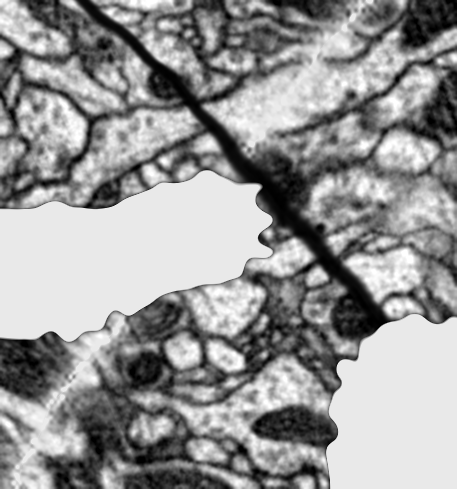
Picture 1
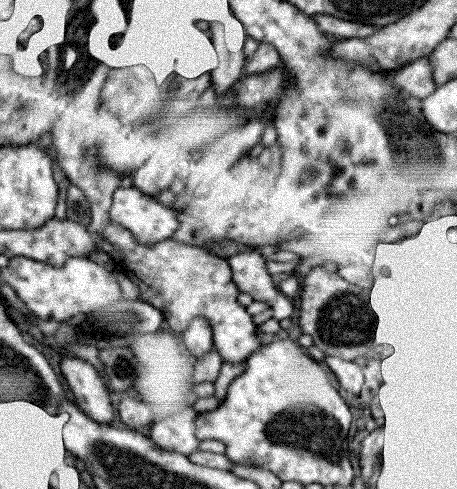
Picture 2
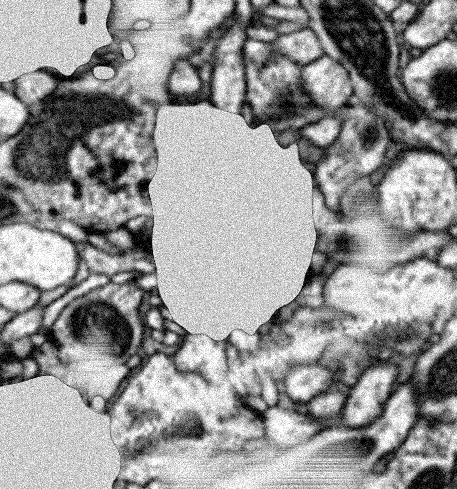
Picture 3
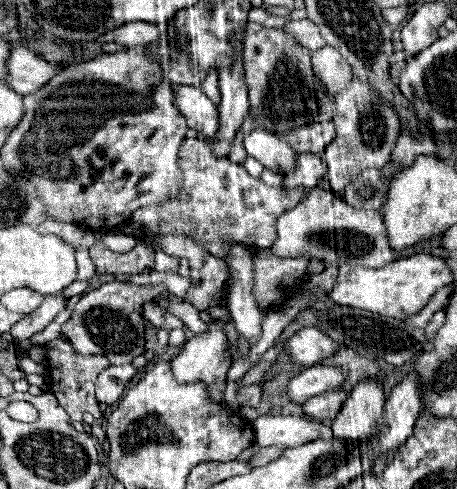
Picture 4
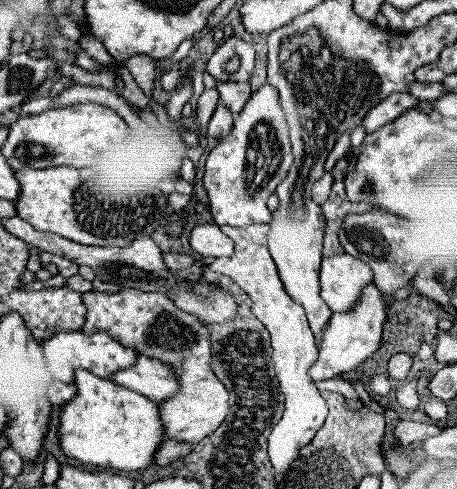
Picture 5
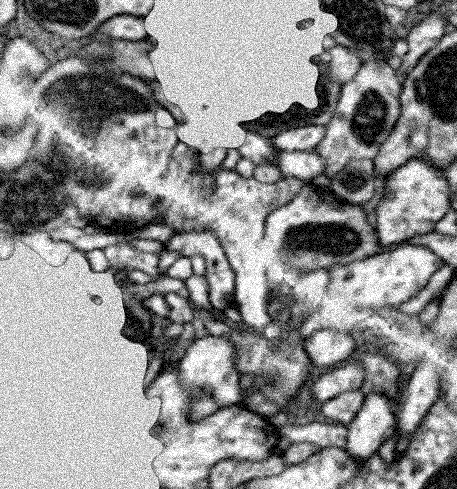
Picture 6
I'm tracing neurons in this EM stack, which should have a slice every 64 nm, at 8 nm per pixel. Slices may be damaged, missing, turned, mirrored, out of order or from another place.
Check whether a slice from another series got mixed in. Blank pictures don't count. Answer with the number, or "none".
5

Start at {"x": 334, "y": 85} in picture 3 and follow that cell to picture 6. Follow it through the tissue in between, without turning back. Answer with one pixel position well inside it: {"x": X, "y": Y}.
{"x": 344, "y": 66}

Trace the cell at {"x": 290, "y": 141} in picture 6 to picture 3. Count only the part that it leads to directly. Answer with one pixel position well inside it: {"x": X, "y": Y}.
{"x": 323, "y": 134}

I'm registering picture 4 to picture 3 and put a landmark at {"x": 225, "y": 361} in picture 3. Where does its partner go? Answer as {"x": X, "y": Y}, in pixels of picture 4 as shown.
{"x": 230, "y": 359}

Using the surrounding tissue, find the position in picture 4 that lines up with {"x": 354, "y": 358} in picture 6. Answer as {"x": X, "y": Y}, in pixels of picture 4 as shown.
{"x": 342, "y": 355}

